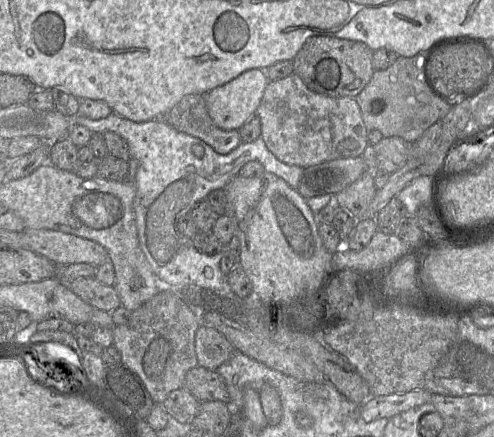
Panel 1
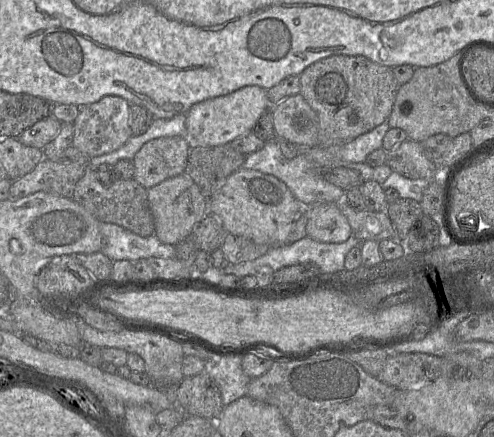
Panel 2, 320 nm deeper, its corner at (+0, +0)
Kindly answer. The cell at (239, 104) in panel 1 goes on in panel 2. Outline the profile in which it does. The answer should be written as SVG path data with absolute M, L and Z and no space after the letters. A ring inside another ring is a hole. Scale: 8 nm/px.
M255 85L244 86L230 94L206 99L191 106L186 112L186 137L193 145L226 145L251 132L260 116L269 109L267 90Z

